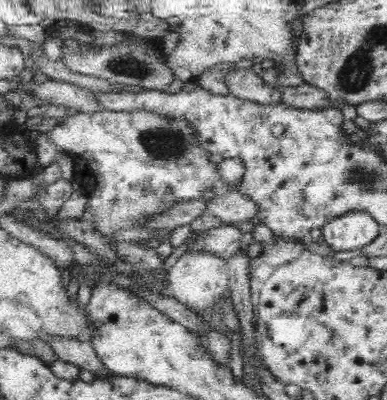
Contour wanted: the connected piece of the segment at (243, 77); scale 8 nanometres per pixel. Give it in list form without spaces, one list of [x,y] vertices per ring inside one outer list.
[[[238,69],[226,75],[229,93],[246,101],[260,102],[262,105],[281,103],[282,86],[268,85],[260,74],[254,70]]]

